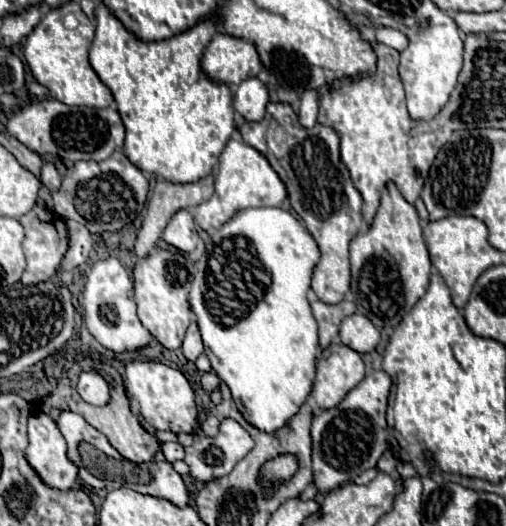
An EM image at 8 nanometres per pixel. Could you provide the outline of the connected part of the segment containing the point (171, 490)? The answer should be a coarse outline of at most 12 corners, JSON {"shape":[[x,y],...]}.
{"shape":[[169,461],[143,469],[149,485],[133,483],[145,495],[167,499],[177,507],[189,503],[189,491]]}

